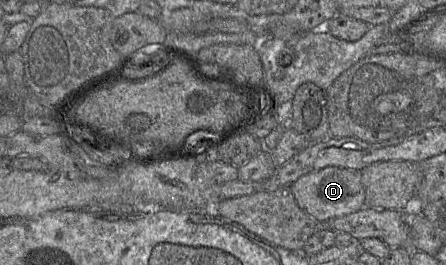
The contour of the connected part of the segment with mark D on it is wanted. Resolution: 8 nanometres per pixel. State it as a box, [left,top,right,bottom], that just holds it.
[290,166,366,223]

